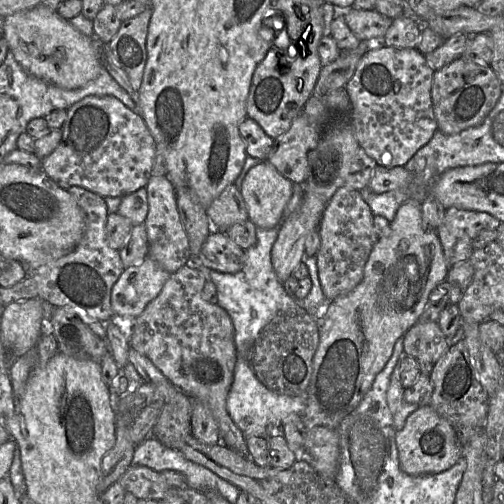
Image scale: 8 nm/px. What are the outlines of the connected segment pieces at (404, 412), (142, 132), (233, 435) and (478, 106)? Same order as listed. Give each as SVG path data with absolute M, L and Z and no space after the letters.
M402 352L393 372L390 376L389 388L387 390L387 403L393 417L396 431L401 430L408 416L420 406L410 404L404 400L404 387L401 383L401 366L405 353Z
M88 96L67 110L62 138L55 150L42 159L42 170L61 188L80 186L103 198L123 197L146 187L151 176L156 143L138 110L132 111L114 96Z
M187 264L171 274L160 293L134 320L130 346L148 357L162 374L192 400L203 403L212 413L220 430L222 443L244 457L249 457L248 446L240 429L227 412L227 398L234 380L238 359L234 341L234 326L229 314L218 304L206 301L202 296L207 278L198 266Z
M463 56L434 72L431 98L437 127L447 135L479 126L497 104L503 83L489 65L480 65Z

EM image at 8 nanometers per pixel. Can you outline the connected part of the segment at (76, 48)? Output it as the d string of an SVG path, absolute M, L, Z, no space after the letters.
M44 5L16 12L3 19L3 38L8 42L17 62L29 74L54 84L63 89L76 89L93 81L100 73L100 44L94 36L87 36L76 29L68 20L62 18L57 11Z

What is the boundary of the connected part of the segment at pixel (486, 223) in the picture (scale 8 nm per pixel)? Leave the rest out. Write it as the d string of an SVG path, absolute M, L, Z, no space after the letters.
M456 207L446 209L444 220L436 229L436 232L449 266L453 266L458 262L466 261L470 258L474 251L472 242L481 230L496 230L500 225L501 221L498 218L486 212L464 210Z

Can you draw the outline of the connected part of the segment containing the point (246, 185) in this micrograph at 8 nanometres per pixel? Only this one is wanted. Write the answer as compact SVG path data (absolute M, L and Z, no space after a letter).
M265 160L249 169L240 192L246 203L248 218L256 226L270 229L282 218L293 193L293 182Z

